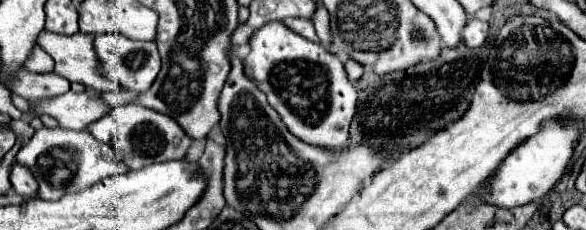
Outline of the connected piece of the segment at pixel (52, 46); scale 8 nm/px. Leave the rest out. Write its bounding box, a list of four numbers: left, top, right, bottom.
[37,30,123,92]

